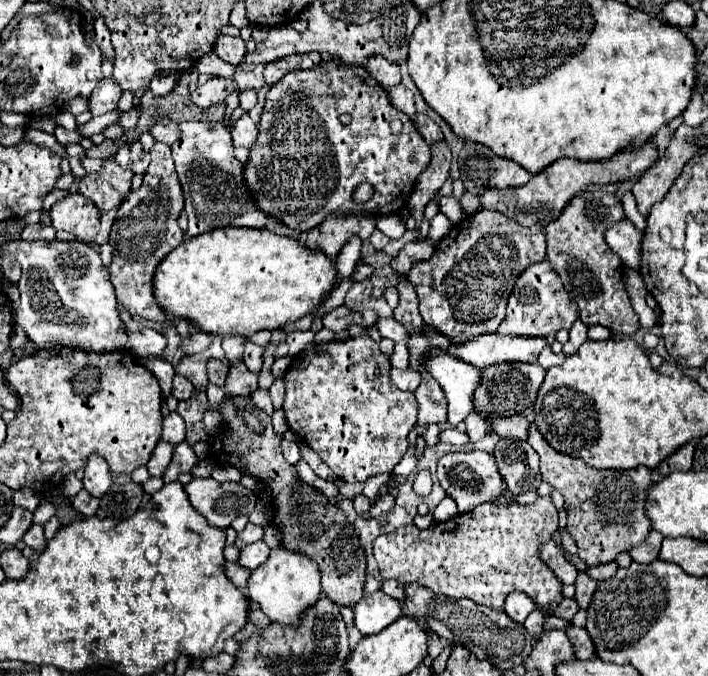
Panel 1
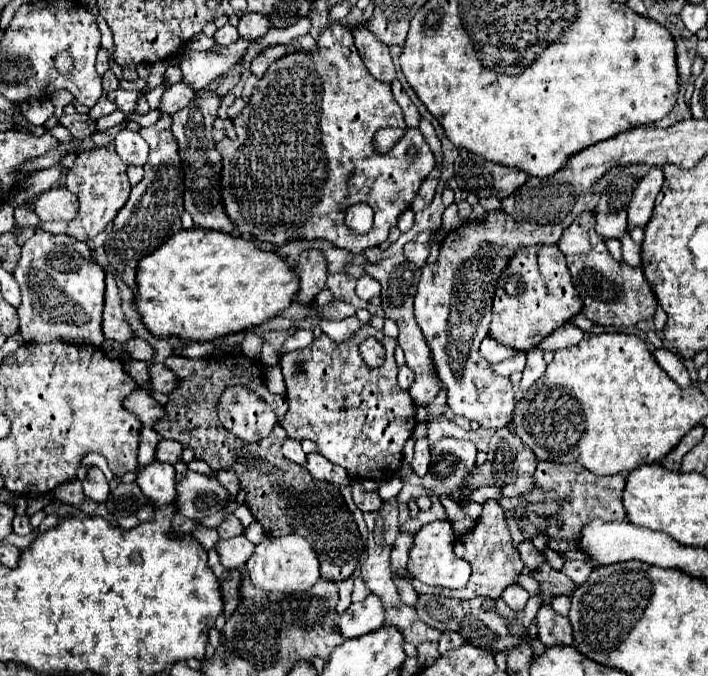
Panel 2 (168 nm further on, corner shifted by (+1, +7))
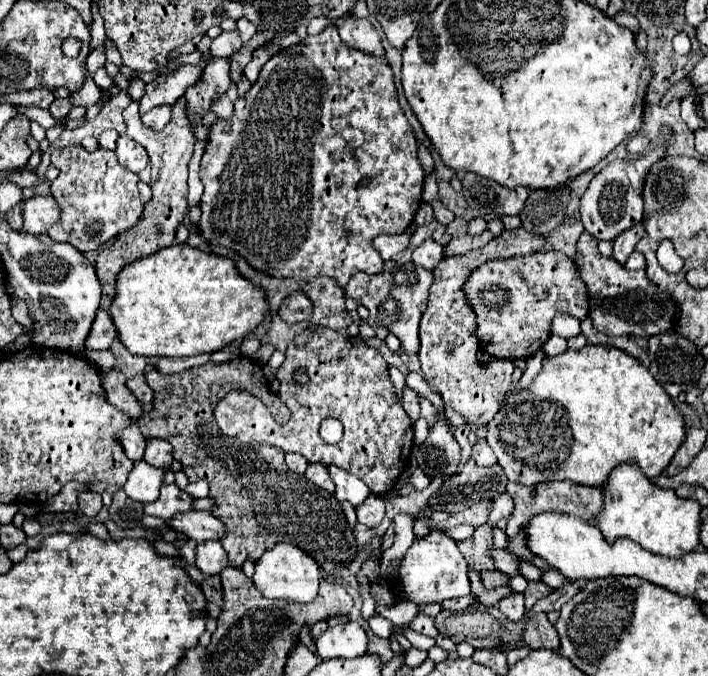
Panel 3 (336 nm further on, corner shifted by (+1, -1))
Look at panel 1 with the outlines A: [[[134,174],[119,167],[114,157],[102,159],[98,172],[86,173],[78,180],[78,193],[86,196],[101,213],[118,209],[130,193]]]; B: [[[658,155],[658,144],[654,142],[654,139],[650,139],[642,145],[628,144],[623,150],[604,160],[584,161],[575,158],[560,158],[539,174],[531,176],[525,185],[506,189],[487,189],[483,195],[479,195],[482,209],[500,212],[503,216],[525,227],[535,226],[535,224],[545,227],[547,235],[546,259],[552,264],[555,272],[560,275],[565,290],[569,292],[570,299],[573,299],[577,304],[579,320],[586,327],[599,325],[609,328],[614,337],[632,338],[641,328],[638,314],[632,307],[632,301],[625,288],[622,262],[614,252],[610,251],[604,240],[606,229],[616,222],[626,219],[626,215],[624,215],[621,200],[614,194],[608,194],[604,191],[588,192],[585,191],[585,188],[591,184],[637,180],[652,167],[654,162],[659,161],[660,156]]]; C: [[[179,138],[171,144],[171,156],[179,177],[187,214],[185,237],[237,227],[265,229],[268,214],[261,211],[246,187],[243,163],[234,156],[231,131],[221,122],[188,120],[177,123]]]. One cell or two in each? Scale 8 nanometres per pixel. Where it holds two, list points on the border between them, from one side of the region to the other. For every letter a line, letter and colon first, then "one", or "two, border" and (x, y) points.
A: one
B: two, border (584, 191), (579, 192), (562, 209), (559, 215), (545, 227)
C: one

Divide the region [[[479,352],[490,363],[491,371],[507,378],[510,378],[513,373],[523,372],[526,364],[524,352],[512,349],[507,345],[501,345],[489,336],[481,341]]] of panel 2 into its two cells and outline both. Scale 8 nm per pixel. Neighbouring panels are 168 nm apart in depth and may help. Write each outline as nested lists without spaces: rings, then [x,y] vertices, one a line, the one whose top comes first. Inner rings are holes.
[[[488,336],[481,341],[479,352],[481,353],[482,357],[486,359],[486,361],[492,364],[514,358],[520,351],[517,351],[517,349],[512,349],[512,347],[507,345],[501,345],[501,343],[497,343],[495,339]]]
[[[519,352],[517,356],[509,360],[503,360],[499,363],[490,364],[491,371],[495,374],[510,378],[510,375],[516,372],[523,372],[526,362],[526,354]]]

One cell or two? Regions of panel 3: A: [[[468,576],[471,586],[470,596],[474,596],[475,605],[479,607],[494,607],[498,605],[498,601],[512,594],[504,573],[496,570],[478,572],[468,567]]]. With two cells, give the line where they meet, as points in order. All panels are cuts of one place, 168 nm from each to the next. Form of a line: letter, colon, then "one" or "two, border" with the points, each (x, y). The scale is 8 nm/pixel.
A: two, border (480, 572), (479, 577), (486, 588), (493, 588), (499, 585), (506, 586)

